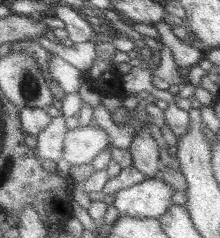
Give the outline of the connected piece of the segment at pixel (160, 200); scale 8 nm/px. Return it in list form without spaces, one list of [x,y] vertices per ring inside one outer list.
[[[146,177],[142,183],[115,193],[111,205],[116,207],[119,217],[159,219],[176,199],[173,189],[165,181]]]

